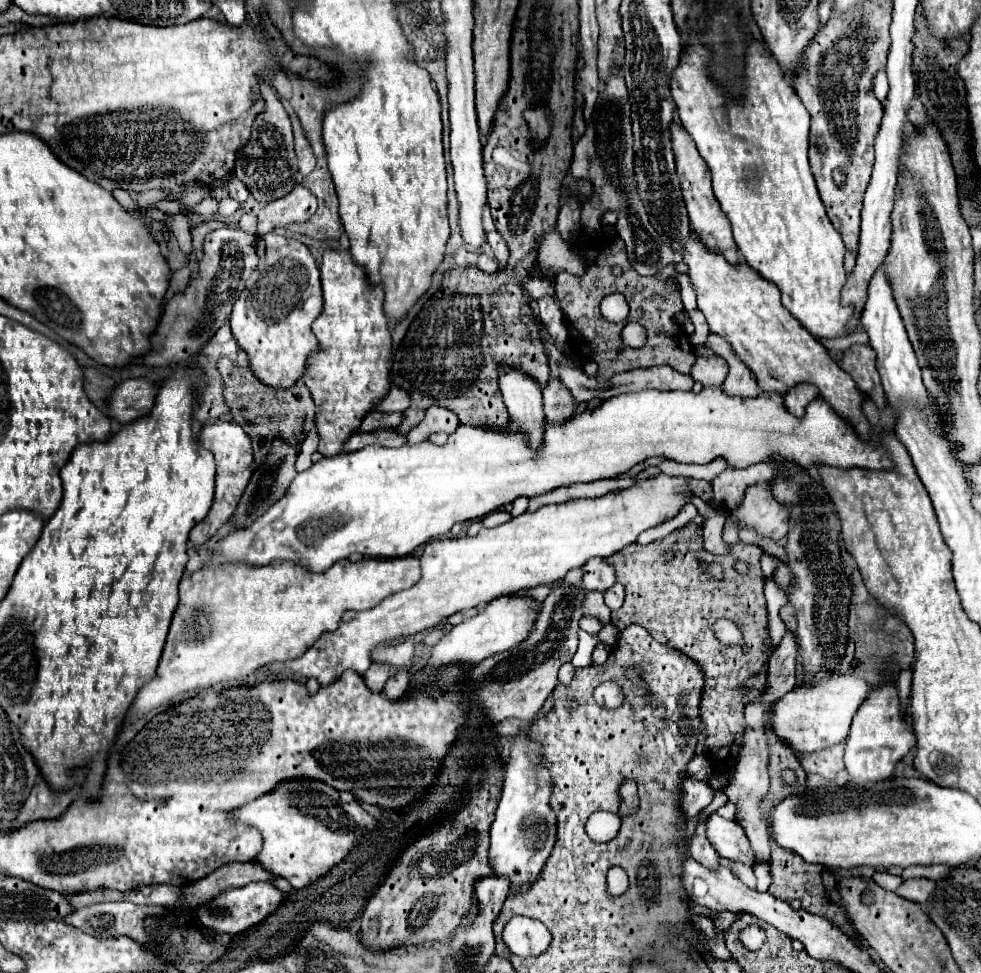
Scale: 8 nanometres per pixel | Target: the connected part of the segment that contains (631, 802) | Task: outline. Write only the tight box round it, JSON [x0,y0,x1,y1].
[620,781,640,815]

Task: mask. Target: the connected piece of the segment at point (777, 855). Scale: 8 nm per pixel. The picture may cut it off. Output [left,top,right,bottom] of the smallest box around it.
[770,839,860,941]

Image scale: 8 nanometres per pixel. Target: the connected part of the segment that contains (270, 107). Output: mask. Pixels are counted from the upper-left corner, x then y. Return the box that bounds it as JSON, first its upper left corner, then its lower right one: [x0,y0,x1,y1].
[234,81,300,203]

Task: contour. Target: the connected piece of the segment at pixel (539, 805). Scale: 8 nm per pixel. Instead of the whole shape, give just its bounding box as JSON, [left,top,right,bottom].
[490,733,556,889]

